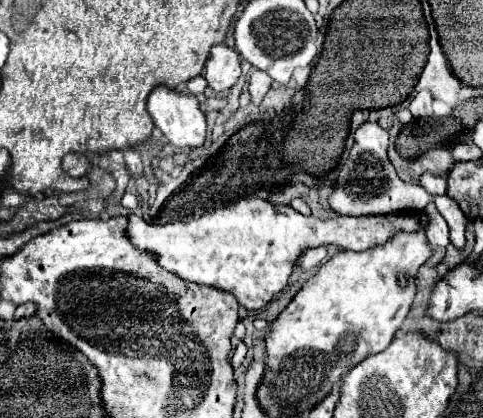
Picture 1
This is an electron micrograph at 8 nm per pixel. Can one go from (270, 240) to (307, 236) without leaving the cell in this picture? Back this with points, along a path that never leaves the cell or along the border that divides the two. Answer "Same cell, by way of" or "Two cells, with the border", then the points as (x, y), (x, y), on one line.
Same cell, by way of (286, 233)

